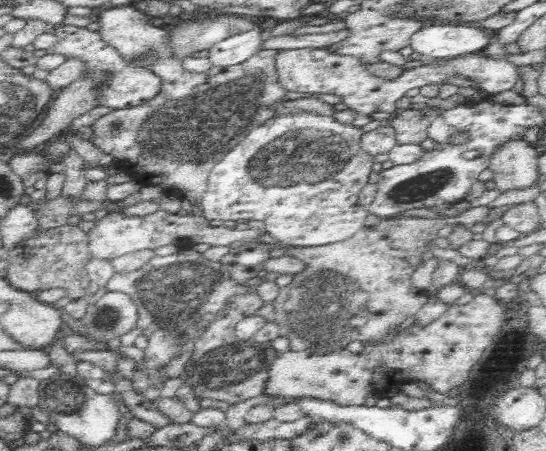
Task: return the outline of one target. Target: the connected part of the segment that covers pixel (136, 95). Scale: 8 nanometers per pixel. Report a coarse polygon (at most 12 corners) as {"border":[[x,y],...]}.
{"border":[[53,31],[47,49],[84,62],[96,105],[126,109],[154,99],[161,79],[134,67],[98,32]]}

